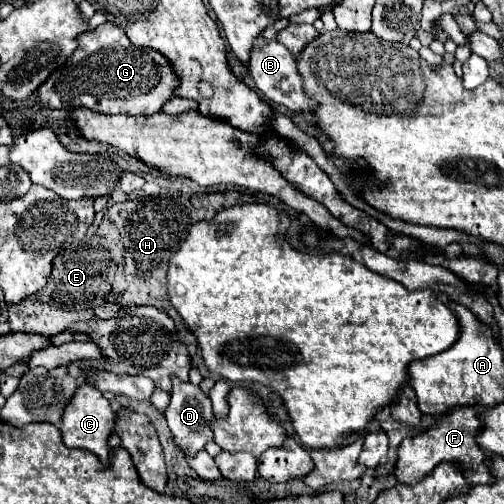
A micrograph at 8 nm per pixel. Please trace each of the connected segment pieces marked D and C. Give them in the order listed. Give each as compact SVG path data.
M177 377L173 379L171 403L169 403L169 409L165 413L165 419L167 419L169 429L173 433L173 443L181 449L185 459L195 457L199 451L205 449L207 441L213 441L213 433L211 433L211 421L213 421L211 399L199 387L191 385L191 383L183 383Z
M81 385L77 397L67 407L67 413L63 413L63 423L61 423L63 443L67 443L69 447L89 449L91 453L99 457L103 465L107 465L109 463L109 437L113 433L115 433L115 411L111 403L93 385Z

